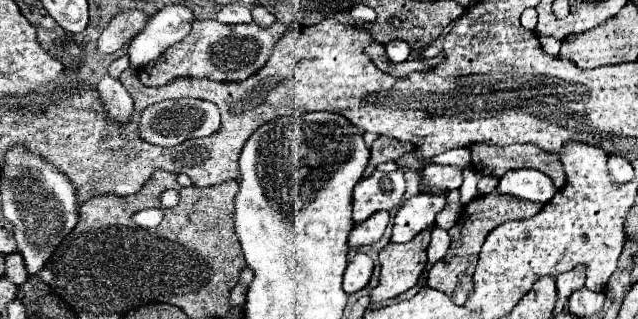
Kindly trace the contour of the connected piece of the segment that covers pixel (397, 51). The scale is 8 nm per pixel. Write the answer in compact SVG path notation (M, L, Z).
M392 40L386 44L386 54L392 62L402 62L410 54L410 46L404 40Z

